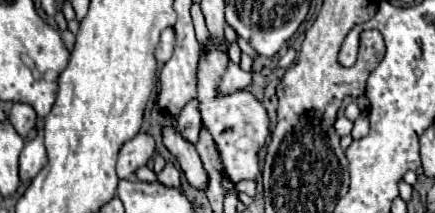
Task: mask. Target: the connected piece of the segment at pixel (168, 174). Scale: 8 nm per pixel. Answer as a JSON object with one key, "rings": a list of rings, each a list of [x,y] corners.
{"rings":[[[165,163],[163,171],[157,175],[157,179],[163,183],[163,185],[179,185],[179,179],[181,179],[181,171],[177,165],[173,163]]]}

